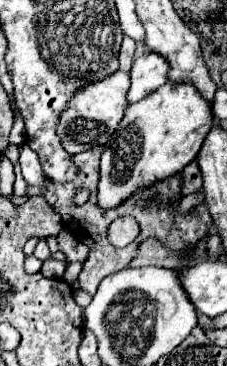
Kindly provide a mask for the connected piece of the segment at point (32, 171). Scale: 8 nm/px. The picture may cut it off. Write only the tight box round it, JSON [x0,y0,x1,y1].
[18,144,44,184]

